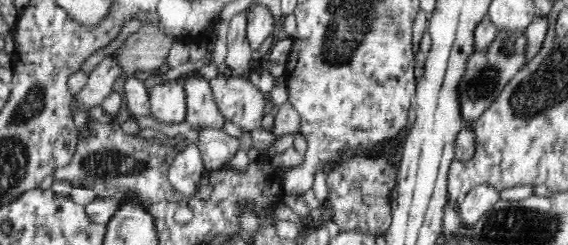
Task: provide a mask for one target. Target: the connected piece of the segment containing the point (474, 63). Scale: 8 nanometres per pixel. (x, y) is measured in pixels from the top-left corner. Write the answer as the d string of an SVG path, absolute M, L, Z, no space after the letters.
M498 29L496 37L491 41L488 48L481 51L475 51L471 53L466 62L466 67L462 77L458 82L458 104L460 107L460 116L462 117L462 122L474 122L479 120L479 116L482 112L485 112L487 108L491 106L497 100L497 94L500 90L509 83L511 78L515 78L516 72L519 72L524 66L524 52L525 52L525 36L524 30L519 31L509 31Z

